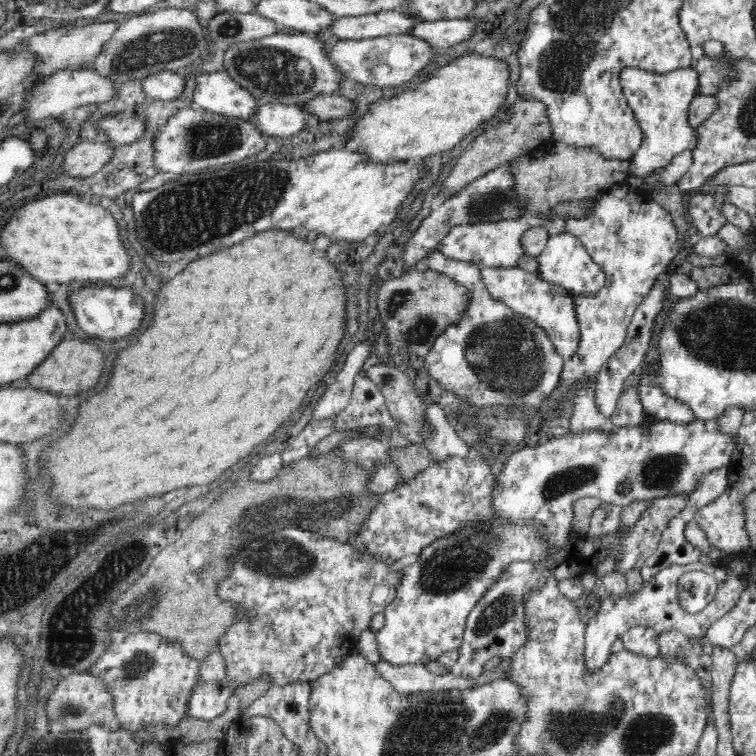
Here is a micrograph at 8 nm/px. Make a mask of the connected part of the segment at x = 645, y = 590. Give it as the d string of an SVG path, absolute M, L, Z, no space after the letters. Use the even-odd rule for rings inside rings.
M698 561L667 566L649 579L644 579L640 588L636 588L636 590L626 589L623 593L617 595L599 591L592 604L586 630L586 659L588 659L588 665L590 667L603 665L605 658L611 653L612 644L618 638L621 638L624 632L634 627L650 627L657 633L676 630L682 632L688 638L707 637L709 627L733 607L735 600L740 596L742 587L741 577L728 575L720 565L708 565ZM698 568L715 575L718 581L718 594L700 614L692 616L680 610L676 581L684 571Z

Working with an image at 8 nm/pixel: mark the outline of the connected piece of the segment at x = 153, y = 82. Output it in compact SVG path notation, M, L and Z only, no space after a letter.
M160 71L159 73L147 76L140 81L142 94L146 96L148 102L176 100L183 91L185 80L181 73L172 71Z

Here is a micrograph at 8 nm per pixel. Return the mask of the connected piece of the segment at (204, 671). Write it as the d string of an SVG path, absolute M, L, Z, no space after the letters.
M212 652L197 661L197 675L185 700L186 716L195 720L214 720L226 710L229 697L221 656Z

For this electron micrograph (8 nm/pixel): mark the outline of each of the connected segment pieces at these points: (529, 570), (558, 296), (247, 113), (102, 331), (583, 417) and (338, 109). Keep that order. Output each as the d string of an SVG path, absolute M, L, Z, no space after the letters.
M514 562L508 566L508 574L476 604L468 616L464 642L461 644L459 657L450 667L457 677L475 677L485 671L486 665L494 655L510 658L512 653L525 641L523 625L524 611L521 598L527 590L534 590L544 580L545 565L531 562Z
M518 266L484 269L482 276L492 301L510 308L516 316L523 316L545 330L558 354L567 359L579 343L579 328L572 305L572 294L561 286L545 281L538 273L530 273Z
M196 71L191 98L191 105L196 109L248 121L257 103L258 100L226 73Z
M98 286L98 288L76 287L68 294L68 310L74 316L74 322L82 332L92 338L120 338L128 332L132 332L142 316L142 302L140 297L134 294L130 288L110 288L110 286Z
M593 390L588 392L580 392L576 398L576 412L572 416L572 433L576 436L586 434L586 432L597 432L602 436L616 436L619 428L612 422L608 422L605 418L595 411L593 401Z
M334 90L313 96L302 104L302 109L320 120L339 119L350 114L354 110L354 104L340 92Z

